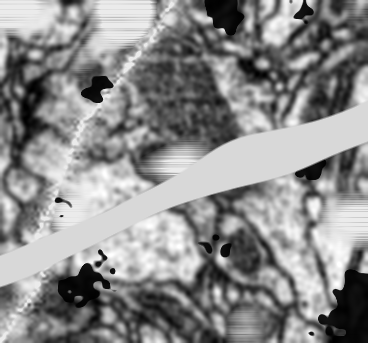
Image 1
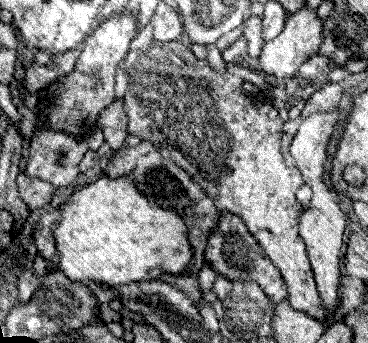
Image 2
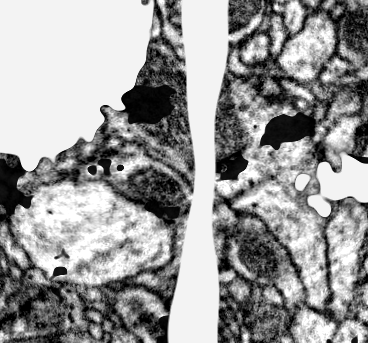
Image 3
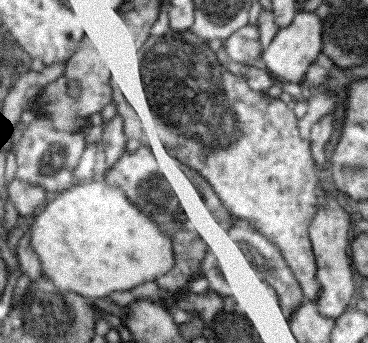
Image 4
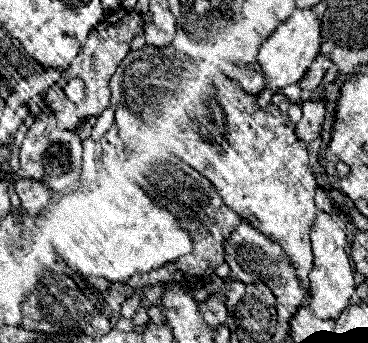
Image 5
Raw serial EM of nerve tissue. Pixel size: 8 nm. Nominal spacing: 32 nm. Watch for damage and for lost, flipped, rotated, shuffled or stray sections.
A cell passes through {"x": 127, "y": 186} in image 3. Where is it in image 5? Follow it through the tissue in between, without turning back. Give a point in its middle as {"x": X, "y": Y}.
{"x": 173, "y": 185}

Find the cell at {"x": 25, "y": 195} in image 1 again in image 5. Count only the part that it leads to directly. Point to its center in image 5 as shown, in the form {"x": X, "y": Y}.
{"x": 34, "y": 195}

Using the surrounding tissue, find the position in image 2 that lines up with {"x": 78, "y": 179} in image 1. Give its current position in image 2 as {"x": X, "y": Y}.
{"x": 83, "y": 200}

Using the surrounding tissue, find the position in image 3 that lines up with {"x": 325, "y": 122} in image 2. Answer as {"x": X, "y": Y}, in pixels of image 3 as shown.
{"x": 355, "y": 120}

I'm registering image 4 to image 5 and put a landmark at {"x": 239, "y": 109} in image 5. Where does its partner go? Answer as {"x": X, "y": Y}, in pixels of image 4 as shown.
{"x": 247, "y": 107}

